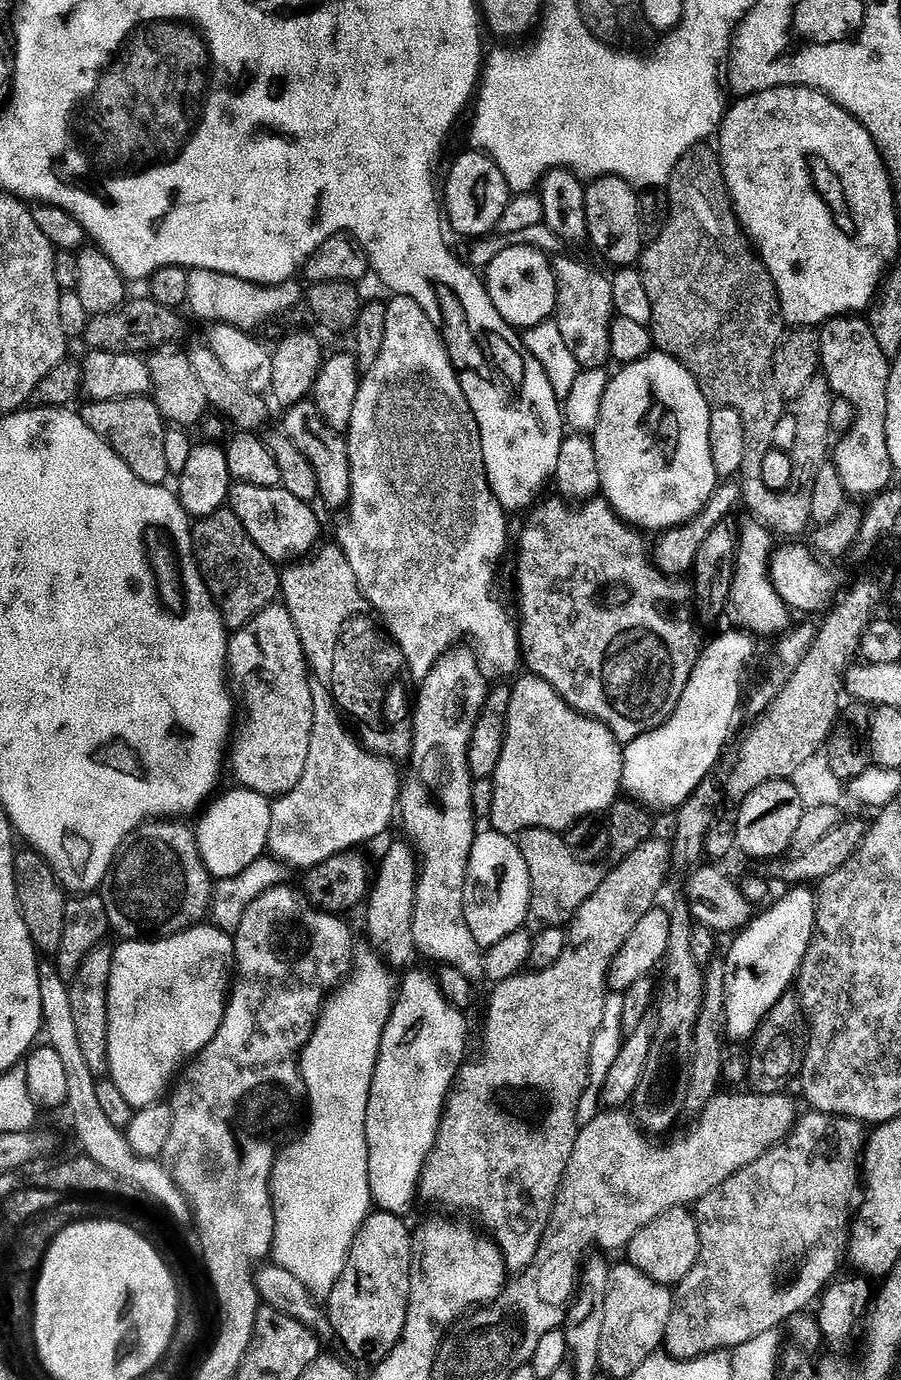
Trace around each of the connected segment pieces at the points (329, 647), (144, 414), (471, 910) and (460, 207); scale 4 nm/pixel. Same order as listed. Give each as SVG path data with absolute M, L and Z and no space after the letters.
M328 552L317 560L308 558L295 566L285 567L280 576L280 598L291 629L294 628L297 634L295 637L303 648L304 658L313 677L324 682L332 677L338 638L344 632L344 625L351 619L350 611L356 600L361 597L360 588L347 560L343 555L333 552Z
M148 398L130 400L99 400L88 402L82 411L84 425L94 434L101 436L113 452L120 456L129 471L143 484L165 483L164 476L168 472L166 457L163 454L163 442L166 428L161 414Z
M495 830L481 831L473 842L468 858L467 876L463 890L463 918L468 932L477 945L491 946L502 938L521 931L524 919L530 916L530 889L524 871L524 860L520 857L519 847L509 837Z
M480 150L464 152L452 164L448 172L448 185L444 188L443 207L446 209L446 220L460 236L483 238L495 233L506 210L510 193L508 183L500 173L500 168L491 157Z

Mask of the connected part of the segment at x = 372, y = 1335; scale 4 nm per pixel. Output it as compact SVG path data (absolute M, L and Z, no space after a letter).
M379 1210L373 1211L371 1215L365 1219L364 1223L360 1225L351 1244L348 1257L344 1262L344 1268L335 1277L336 1285L333 1286L332 1297L328 1300L328 1316L332 1319L332 1324L336 1327L336 1332L340 1335L341 1342L356 1356L364 1356L367 1352L376 1352L379 1348L384 1348L383 1350L391 1349L393 1343L399 1338L400 1332L403 1329L404 1300L406 1292L402 1285L406 1280L406 1261L412 1254L412 1237L410 1235L410 1228L407 1228L407 1226L400 1220L403 1219L401 1219L399 1215L391 1212L382 1212Z

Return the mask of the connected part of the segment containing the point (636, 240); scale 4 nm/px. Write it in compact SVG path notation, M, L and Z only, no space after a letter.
M617 176L593 179L584 189L584 223L586 236L617 269L631 269L639 261L645 247L644 228L640 225L640 200L637 189Z

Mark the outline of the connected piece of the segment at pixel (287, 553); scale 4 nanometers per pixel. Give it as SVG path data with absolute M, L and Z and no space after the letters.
M237 483L230 492L230 509L237 516L252 548L276 566L307 557L320 536L321 521L309 505L280 486L255 488L253 484Z

